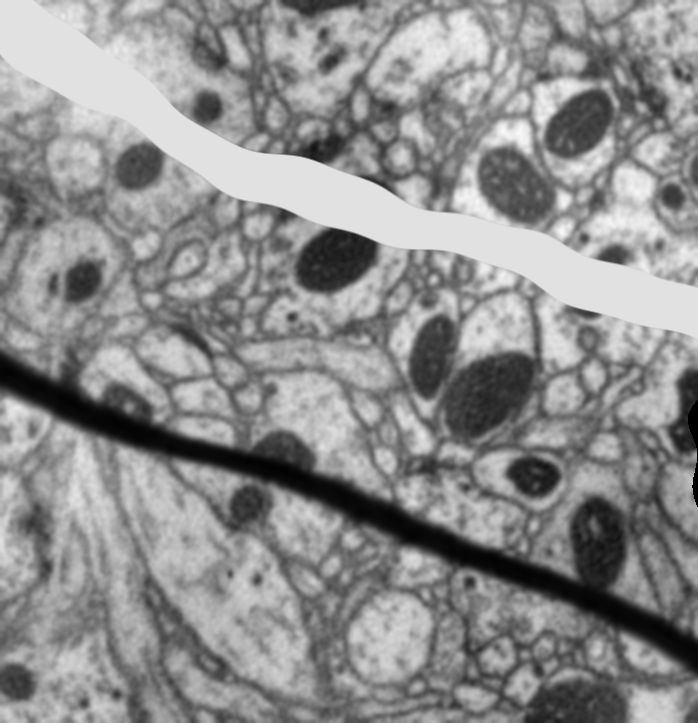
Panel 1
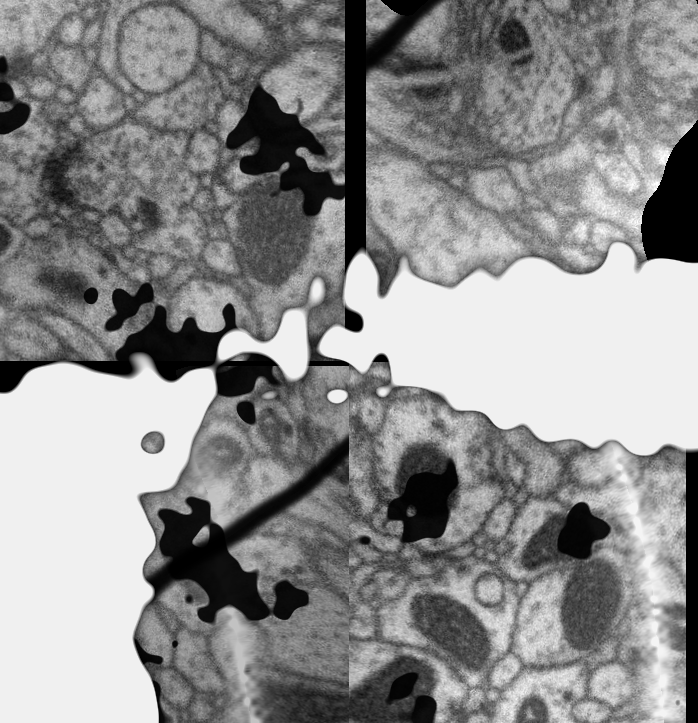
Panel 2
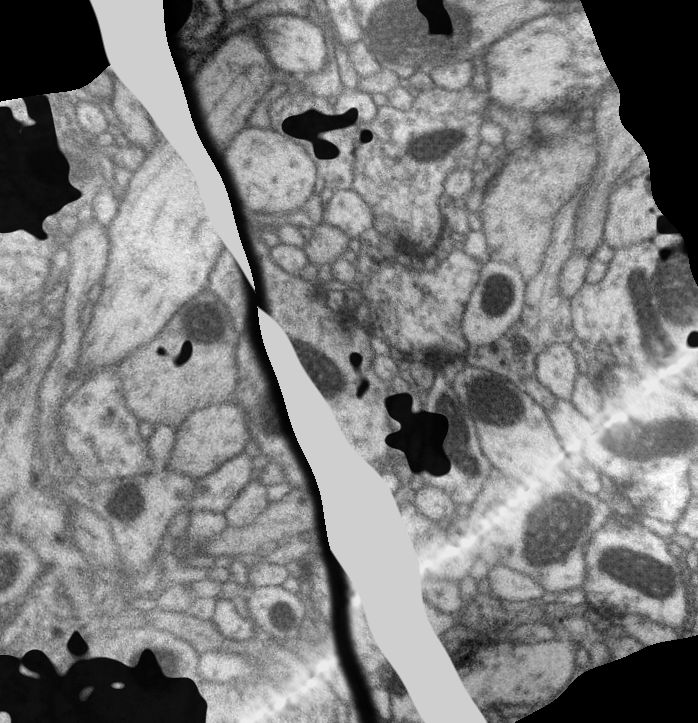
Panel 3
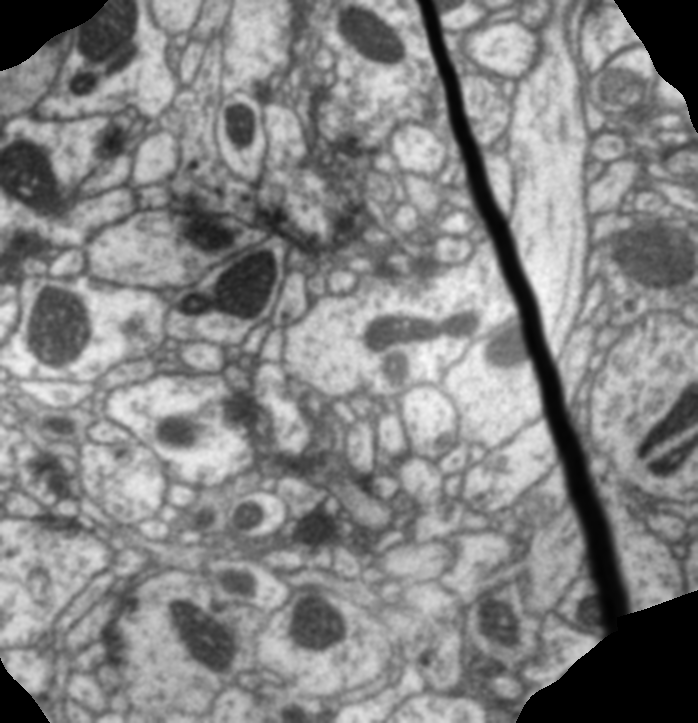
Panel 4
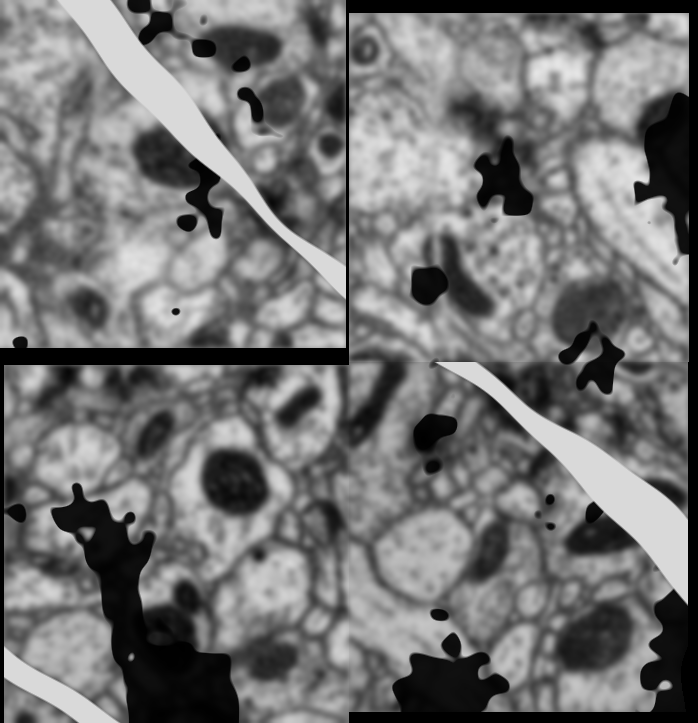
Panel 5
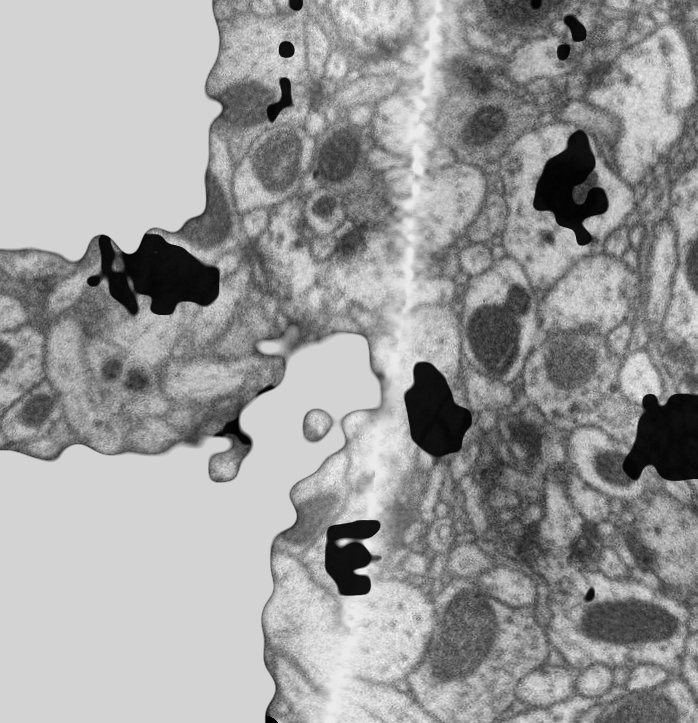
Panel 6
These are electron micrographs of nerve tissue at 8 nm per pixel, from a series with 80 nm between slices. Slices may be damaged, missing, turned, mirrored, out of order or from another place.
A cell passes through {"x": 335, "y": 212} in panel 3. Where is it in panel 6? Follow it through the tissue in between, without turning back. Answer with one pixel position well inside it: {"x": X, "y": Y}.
{"x": 511, "y": 586}

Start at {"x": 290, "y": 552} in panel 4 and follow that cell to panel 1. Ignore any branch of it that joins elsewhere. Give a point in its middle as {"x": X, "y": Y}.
{"x": 188, "y": 259}

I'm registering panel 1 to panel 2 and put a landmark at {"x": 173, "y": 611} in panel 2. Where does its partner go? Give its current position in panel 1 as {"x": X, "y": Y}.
{"x": 160, "y": 386}

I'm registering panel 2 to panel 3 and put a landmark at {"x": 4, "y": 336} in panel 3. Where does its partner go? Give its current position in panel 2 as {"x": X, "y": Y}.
{"x": 448, "y": 98}

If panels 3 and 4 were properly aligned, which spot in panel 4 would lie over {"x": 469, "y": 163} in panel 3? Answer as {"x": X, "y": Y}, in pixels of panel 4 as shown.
{"x": 329, "y": 36}

